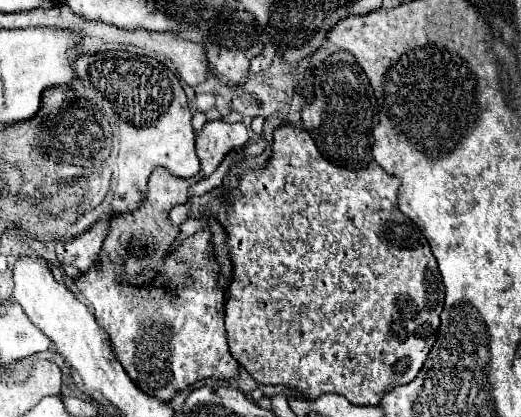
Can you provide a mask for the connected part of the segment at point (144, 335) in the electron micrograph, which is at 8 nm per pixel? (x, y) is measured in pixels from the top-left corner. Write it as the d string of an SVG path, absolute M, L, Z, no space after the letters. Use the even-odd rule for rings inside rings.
M223 120L207 122L195 138L196 153L201 168L199 174L193 178L177 178L169 170L155 168L151 172L147 194L143 204L139 204L139 210L133 210L131 214L117 214L111 218L111 228L103 242L99 262L87 274L81 274L75 280L81 294L91 302L97 324L109 334L111 344L115 348L115 356L123 364L131 380L143 392L157 396L161 400L173 400L183 388L203 378L229 380L239 376L239 362L233 362L225 338L225 328L223 328L225 278L219 274L219 262L215 260L211 228L205 226L197 230L193 236L187 236L177 244L181 230L179 226L171 224L169 212L173 206L185 202L189 186L203 180L205 176L211 176L221 164L221 160L225 158L225 154L233 148L241 148L241 144L245 144L247 140L249 140L249 132L241 122L237 124L227 124ZM141 272L155 272L155 274L145 286L121 284L123 276L139 276Z

